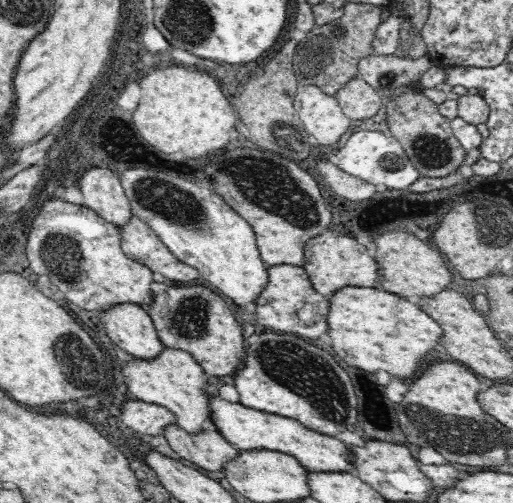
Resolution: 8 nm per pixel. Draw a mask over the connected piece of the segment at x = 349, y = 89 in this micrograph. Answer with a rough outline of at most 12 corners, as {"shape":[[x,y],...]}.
{"shape":[[359,77],[335,96],[355,121],[375,117],[381,94]]}

